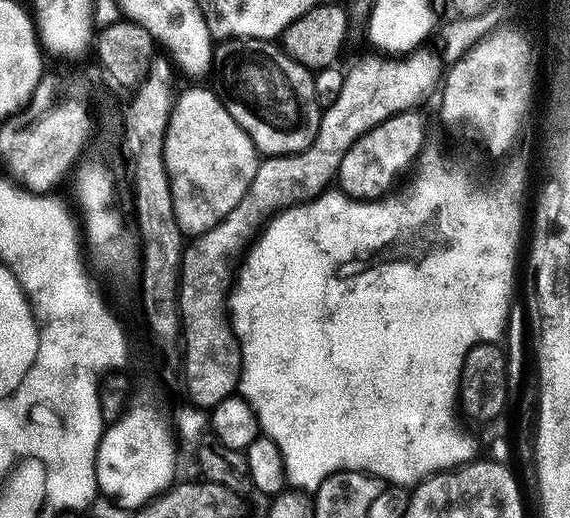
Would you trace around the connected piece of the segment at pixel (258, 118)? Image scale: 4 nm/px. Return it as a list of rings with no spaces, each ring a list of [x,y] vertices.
[[[256,37],[223,39],[217,45],[217,69],[223,72],[221,96],[229,115],[237,119],[239,126],[247,132],[260,154],[280,157],[286,153],[300,153],[313,143],[319,134],[321,106],[315,94],[315,79],[312,70],[306,69],[292,57],[284,53],[274,40],[262,41]]]

